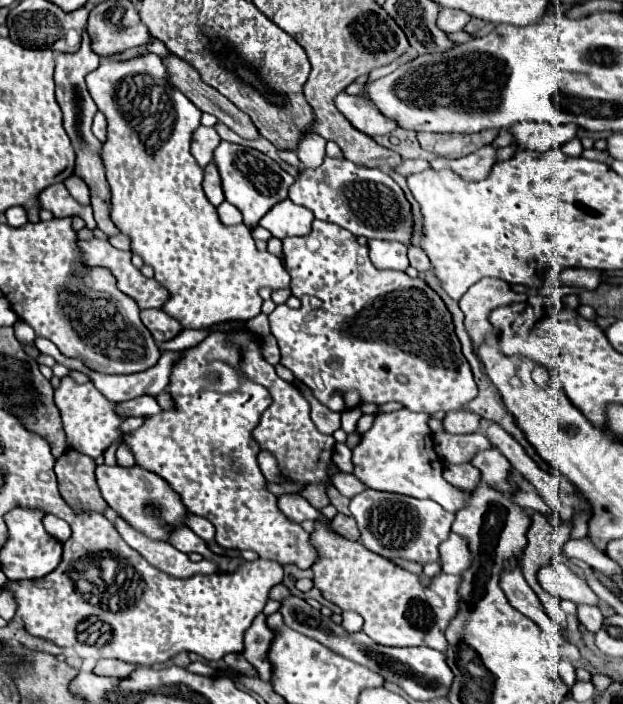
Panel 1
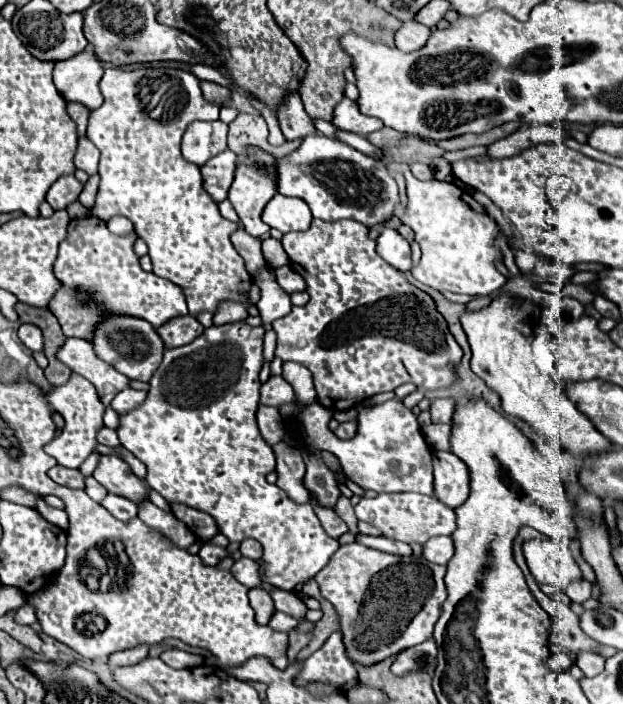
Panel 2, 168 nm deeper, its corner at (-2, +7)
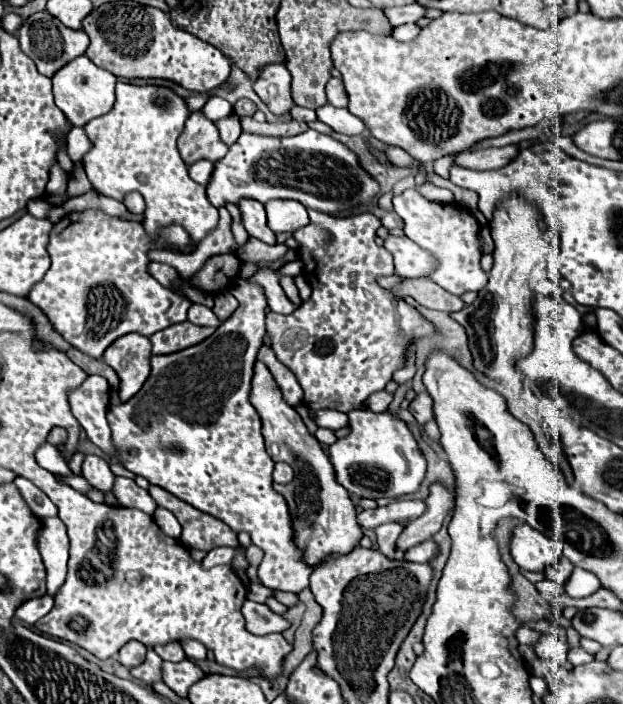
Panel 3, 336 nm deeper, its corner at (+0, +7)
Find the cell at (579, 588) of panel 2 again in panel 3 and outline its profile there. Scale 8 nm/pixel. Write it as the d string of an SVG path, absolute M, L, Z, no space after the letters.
M563 557L563 561L559 561L559 565L551 565L551 569L547 569L547 577L559 585L565 585L569 581L573 569L575 569L575 565Z

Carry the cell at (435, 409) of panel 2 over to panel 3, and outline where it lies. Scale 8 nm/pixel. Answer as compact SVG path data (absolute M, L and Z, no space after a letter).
M421 393L417 395L411 405L409 405L409 411L415 415L417 423L419 425L425 425L427 421L433 421L435 415L433 415L433 399L429 393Z

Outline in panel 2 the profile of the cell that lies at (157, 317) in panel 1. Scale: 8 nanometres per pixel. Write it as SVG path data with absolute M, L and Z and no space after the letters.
M185 315L173 321L167 321L165 325L157 329L157 333L163 339L165 347L171 349L171 347L181 347L181 345L191 343L195 337L203 333L203 325L193 315Z

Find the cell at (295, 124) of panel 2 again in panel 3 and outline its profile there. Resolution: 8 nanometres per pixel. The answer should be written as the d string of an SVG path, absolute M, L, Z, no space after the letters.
M285 65L263 67L259 79L253 83L253 89L277 117L289 113L295 107L291 97L291 75Z

